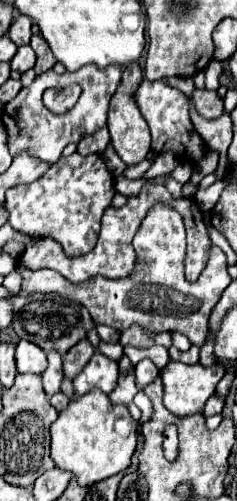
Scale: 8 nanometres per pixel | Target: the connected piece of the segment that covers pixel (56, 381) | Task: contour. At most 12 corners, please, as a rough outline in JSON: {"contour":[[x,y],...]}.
{"contour":[[48,353],[48,367],[40,375],[46,395],[60,391],[62,357]]}

